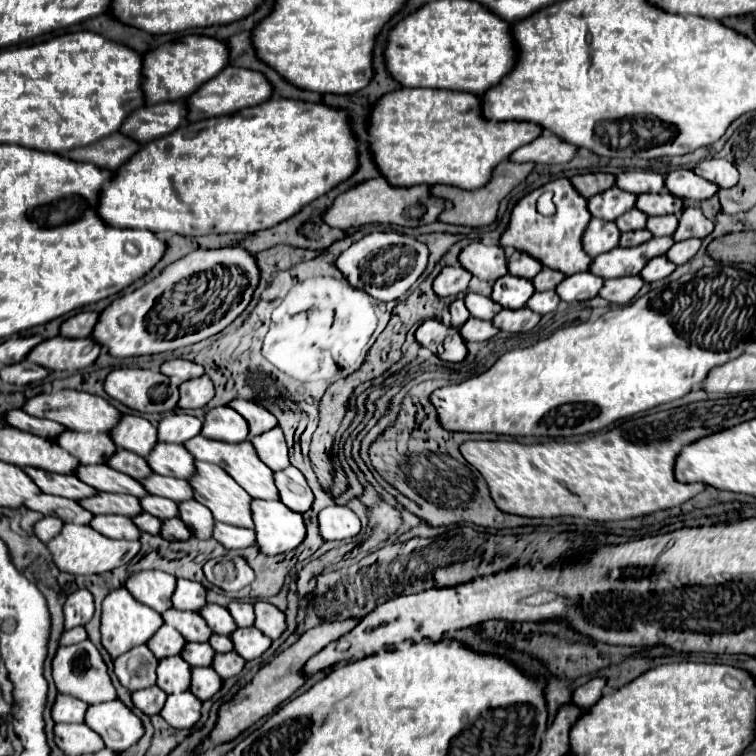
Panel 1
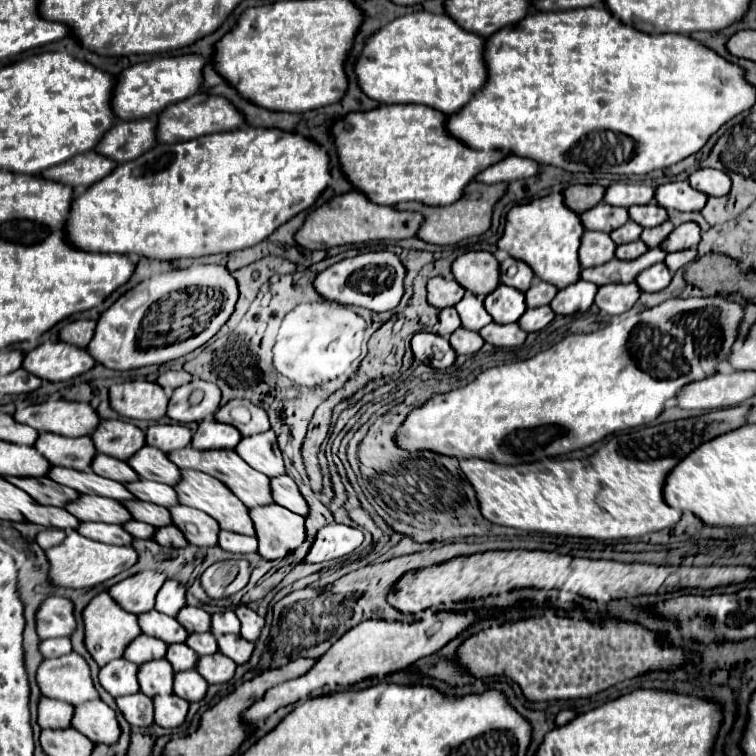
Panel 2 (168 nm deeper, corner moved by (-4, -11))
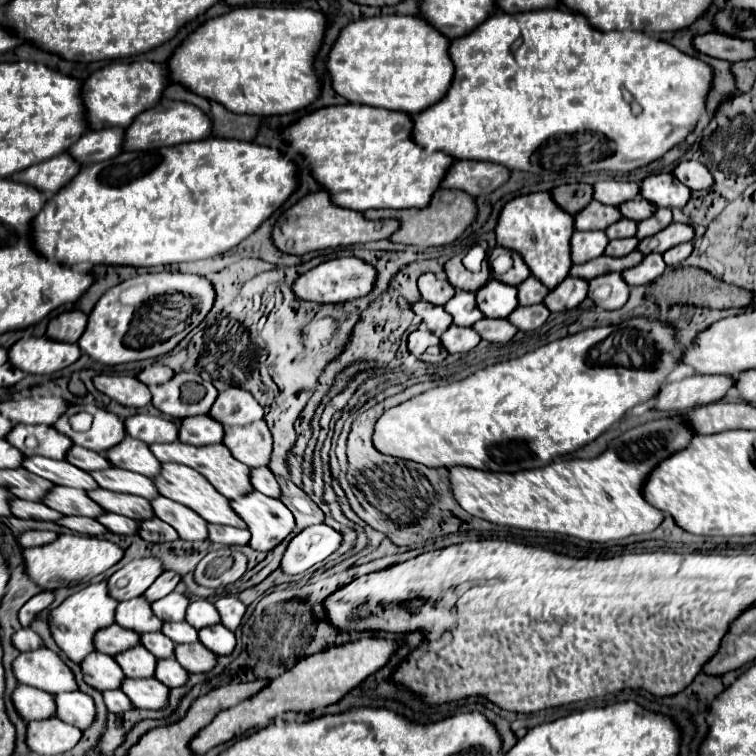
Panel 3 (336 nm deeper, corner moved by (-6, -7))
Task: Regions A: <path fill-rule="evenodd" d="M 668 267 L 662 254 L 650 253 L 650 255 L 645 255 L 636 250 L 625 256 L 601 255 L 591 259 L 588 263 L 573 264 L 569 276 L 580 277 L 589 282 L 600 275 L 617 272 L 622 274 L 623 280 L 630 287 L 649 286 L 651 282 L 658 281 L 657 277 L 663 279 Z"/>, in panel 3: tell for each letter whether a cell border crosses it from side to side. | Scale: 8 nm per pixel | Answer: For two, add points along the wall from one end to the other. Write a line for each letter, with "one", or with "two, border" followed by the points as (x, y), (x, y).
A: two, border (646, 255), (636, 265), (627, 268), (622, 274)

